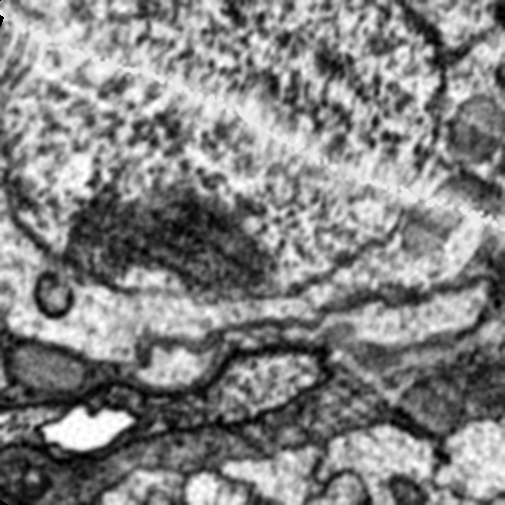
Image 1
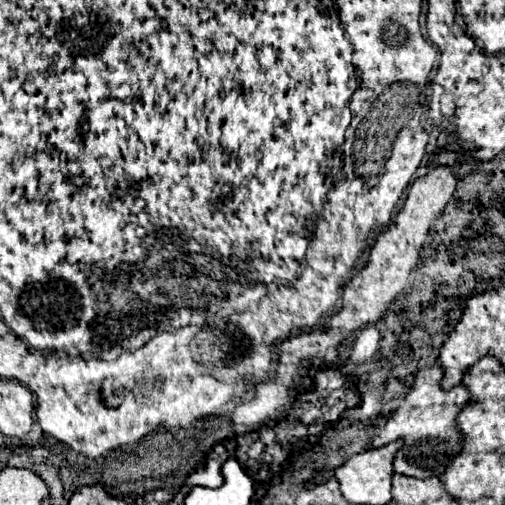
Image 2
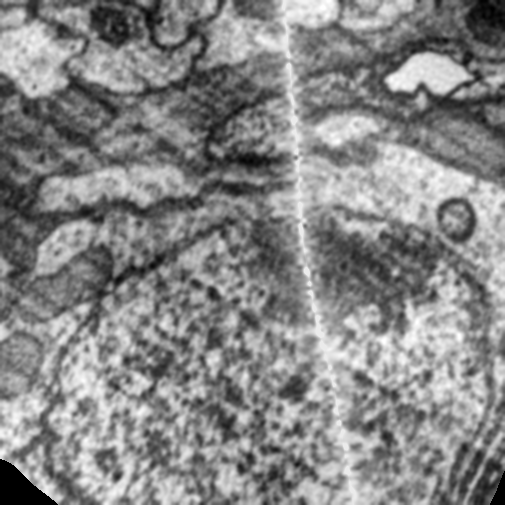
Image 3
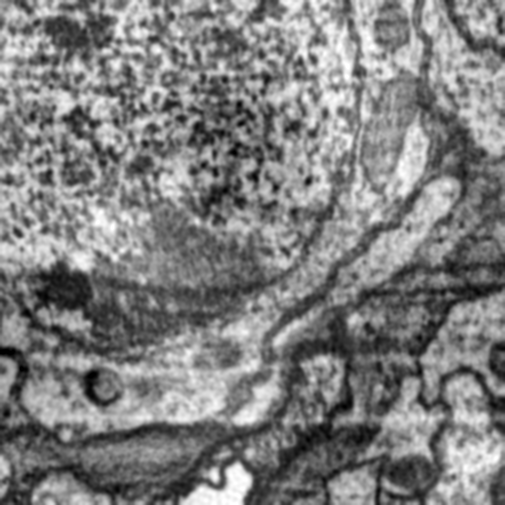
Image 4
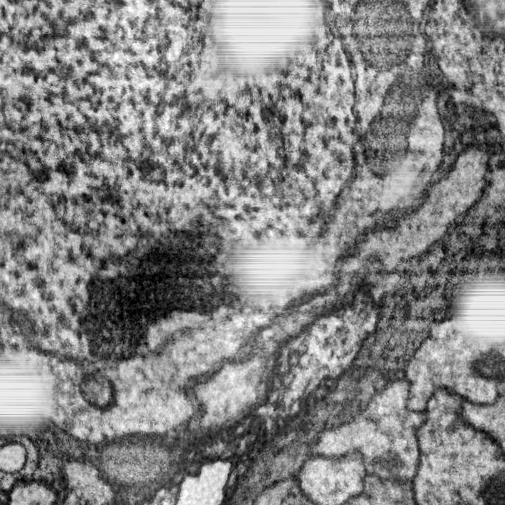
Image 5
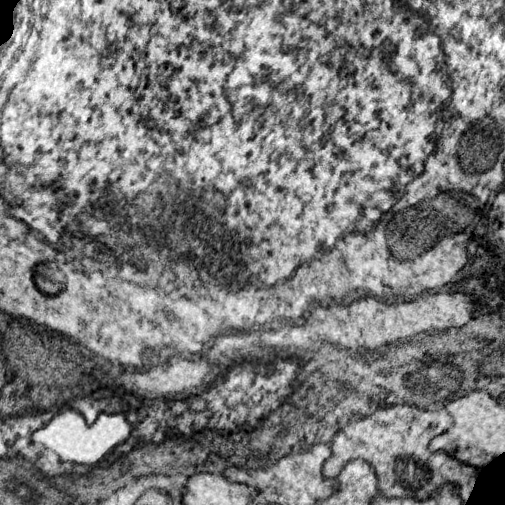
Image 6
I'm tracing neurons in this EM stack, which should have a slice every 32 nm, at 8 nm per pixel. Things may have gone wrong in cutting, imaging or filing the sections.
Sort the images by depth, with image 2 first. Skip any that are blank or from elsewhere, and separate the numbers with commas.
2, 4, 6, 3, 1, 5

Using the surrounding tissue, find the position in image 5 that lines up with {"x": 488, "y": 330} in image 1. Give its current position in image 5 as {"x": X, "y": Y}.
{"x": 495, "y": 191}

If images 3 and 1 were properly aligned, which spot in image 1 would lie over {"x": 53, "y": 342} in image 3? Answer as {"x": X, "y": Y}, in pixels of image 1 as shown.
{"x": 442, "y": 156}

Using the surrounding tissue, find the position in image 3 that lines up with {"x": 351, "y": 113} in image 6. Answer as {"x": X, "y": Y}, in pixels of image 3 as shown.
{"x": 141, "y": 391}

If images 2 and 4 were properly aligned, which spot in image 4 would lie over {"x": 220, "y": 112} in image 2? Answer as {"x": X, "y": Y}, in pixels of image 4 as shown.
{"x": 226, "y": 106}

